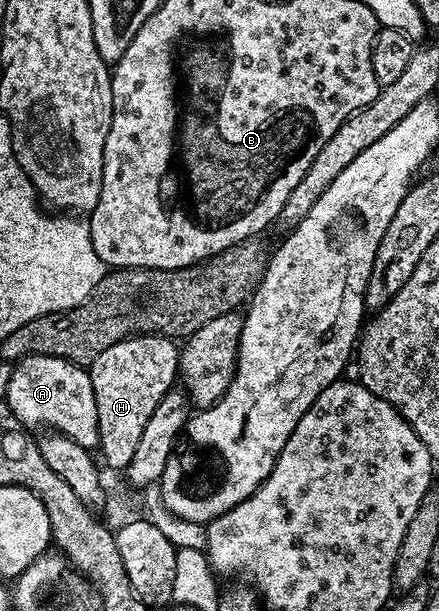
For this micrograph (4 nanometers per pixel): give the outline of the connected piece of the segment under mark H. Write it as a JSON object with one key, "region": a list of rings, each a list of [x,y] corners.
{"region":[[[139,334],[119,344],[111,344],[107,352],[99,352],[99,356],[88,367],[91,376],[91,388],[95,392],[95,408],[97,409],[97,427],[99,440],[97,446],[111,469],[123,472],[127,464],[131,464],[131,456],[135,456],[135,448],[143,437],[143,428],[147,428],[147,420],[151,420],[151,412],[163,400],[168,390],[174,389],[179,378],[179,346],[172,338],[161,334]]]}

